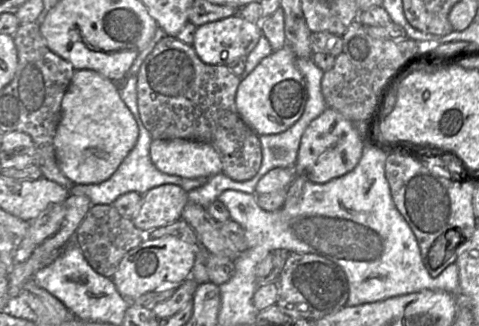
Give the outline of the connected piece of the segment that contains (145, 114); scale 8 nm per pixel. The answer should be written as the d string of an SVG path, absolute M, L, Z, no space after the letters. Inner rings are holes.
M165 36L159 42L157 42L151 53L141 64L139 72L137 73L137 104L139 114L145 128L150 132L153 139L186 139L208 143L216 149L220 156L222 162L222 173L236 182L248 181L258 173L261 167L262 147L259 136L242 119L236 108L235 97L239 84L240 77L233 74L228 66L205 64L198 57L196 51L191 45L185 44L184 42L178 40L176 37Z

